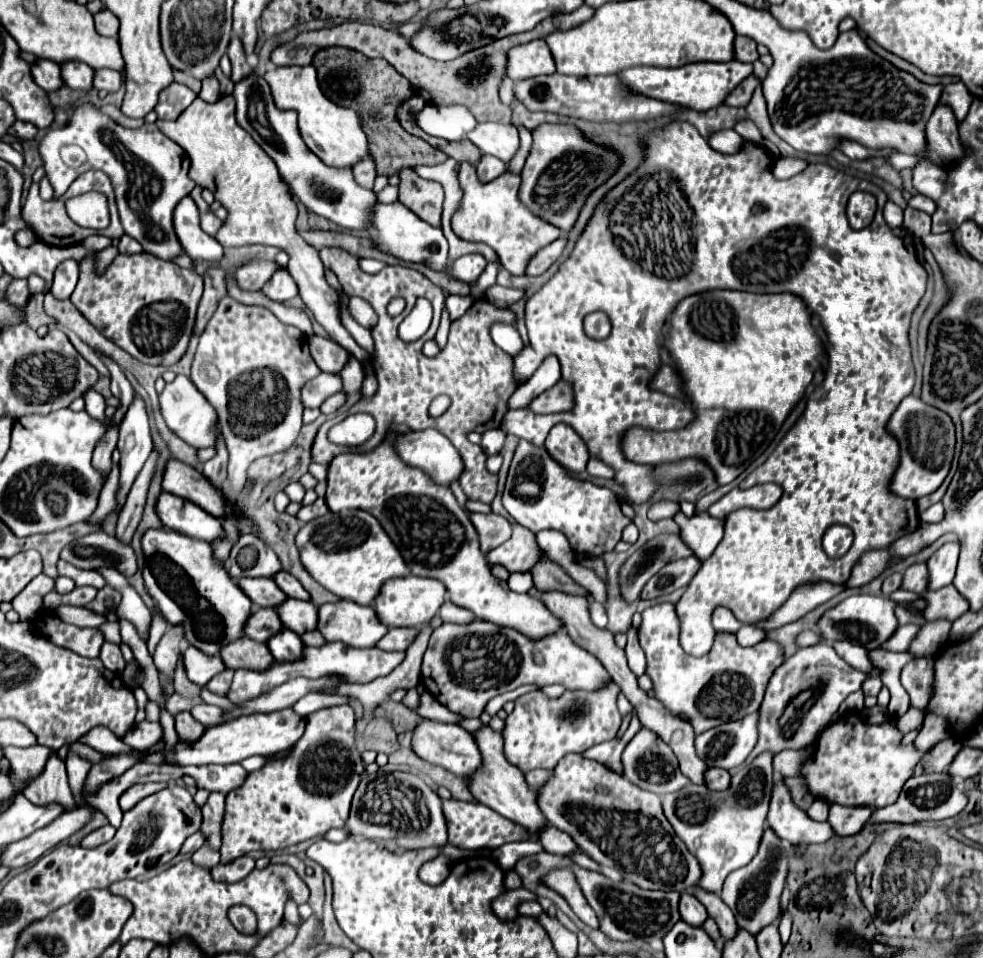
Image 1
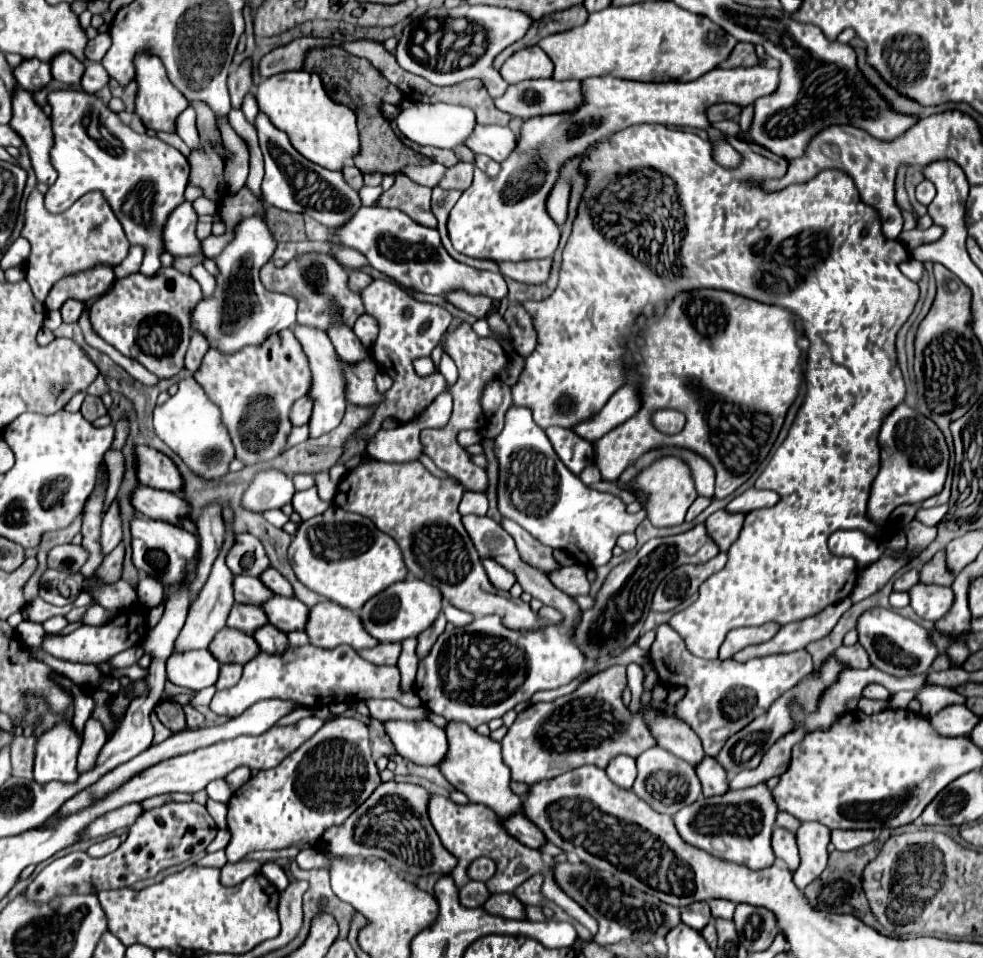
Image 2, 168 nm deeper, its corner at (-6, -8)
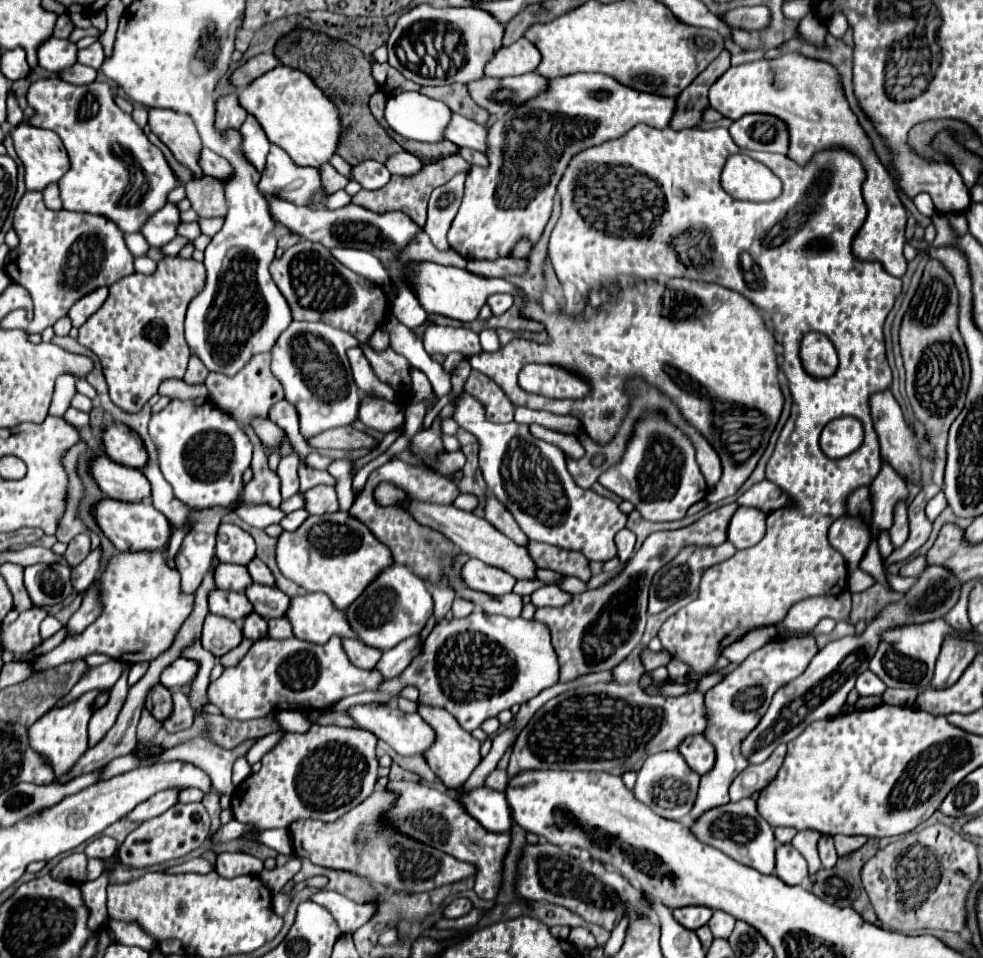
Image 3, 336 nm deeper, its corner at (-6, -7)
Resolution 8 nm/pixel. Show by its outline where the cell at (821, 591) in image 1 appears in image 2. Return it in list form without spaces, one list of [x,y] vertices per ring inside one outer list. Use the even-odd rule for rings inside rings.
[[[767,622],[767,624],[759,626],[759,628],[733,628],[727,634],[727,638],[725,638],[725,642],[723,642],[721,650],[719,650],[719,658],[725,660],[725,658],[731,658],[735,652],[743,650],[745,646],[767,642],[779,632],[779,628],[781,626],[773,624],[773,622]]]

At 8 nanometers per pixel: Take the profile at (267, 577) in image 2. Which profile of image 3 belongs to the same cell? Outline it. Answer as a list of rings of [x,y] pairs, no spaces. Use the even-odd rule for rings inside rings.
[[[257,557],[247,565],[247,571],[249,571],[249,575],[251,575],[251,579],[253,579],[255,583],[261,583],[261,585],[275,585],[275,579],[273,579],[269,567],[267,567],[263,561],[259,561]]]

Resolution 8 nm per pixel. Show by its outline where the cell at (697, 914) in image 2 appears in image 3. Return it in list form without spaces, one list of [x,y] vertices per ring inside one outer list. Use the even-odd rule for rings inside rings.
[[[681,907],[673,911],[673,917],[685,927],[695,931],[697,927],[703,927],[711,919],[713,911],[707,907]]]

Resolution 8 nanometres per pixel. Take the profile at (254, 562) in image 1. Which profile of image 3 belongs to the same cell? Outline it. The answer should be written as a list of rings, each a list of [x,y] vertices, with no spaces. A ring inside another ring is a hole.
[[[221,523],[217,529],[217,559],[223,563],[247,565],[255,557],[255,541],[243,529]]]

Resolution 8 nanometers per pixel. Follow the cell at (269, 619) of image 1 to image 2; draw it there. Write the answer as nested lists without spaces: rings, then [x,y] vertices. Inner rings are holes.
[[[235,604],[235,608],[231,610],[231,616],[227,620],[229,628],[241,630],[245,634],[255,634],[259,628],[263,628],[265,624],[269,624],[263,608],[259,606],[247,606],[247,604]]]

